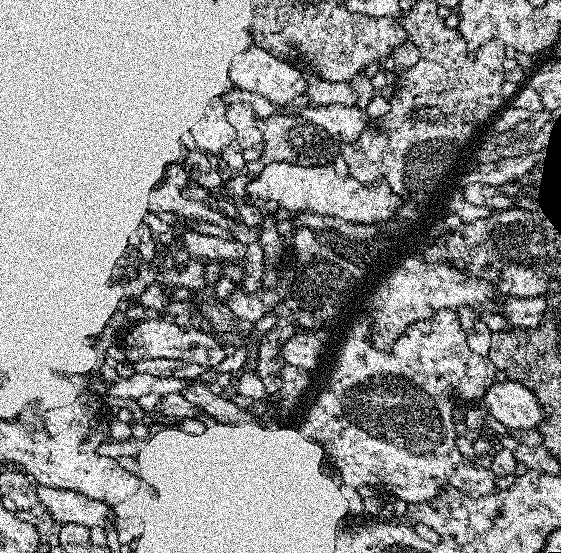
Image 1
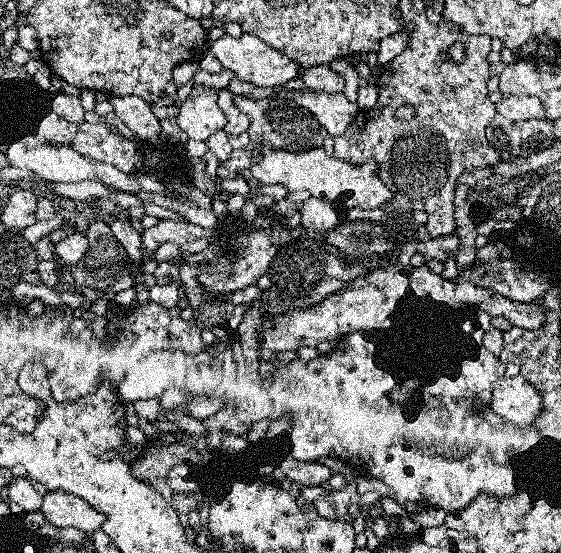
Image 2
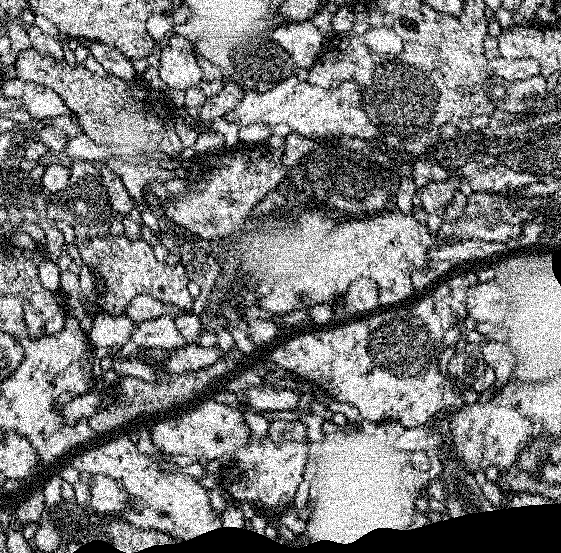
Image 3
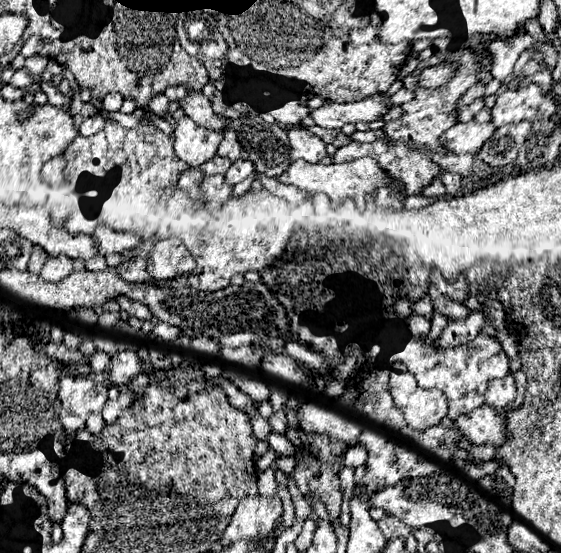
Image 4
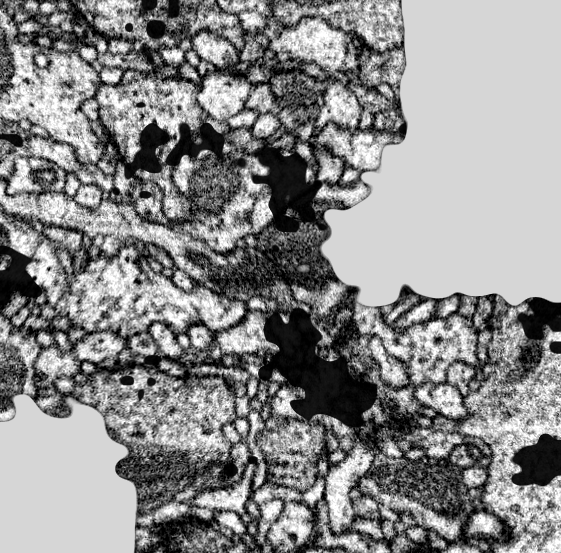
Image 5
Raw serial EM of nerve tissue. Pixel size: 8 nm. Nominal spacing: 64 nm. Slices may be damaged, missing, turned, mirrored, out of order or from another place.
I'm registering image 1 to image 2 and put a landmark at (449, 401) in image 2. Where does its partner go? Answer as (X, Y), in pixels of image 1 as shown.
(434, 397)

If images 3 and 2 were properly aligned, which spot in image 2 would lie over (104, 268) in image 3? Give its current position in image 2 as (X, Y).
(113, 328)

